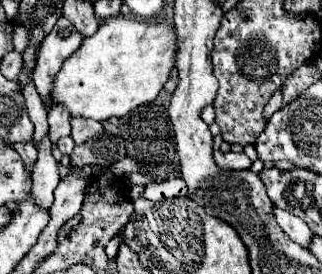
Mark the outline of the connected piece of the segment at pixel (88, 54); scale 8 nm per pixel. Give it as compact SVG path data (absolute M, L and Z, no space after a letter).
M110 17L100 29L86 37L78 51L74 51L54 77L52 93L48 95L50 107L64 105L70 111L70 117L86 117L94 121L106 121L110 117L124 117L136 107L150 103L158 97L162 85L166 83L172 67L176 65L176 33L174 25L168 21L142 21L126 17Z

